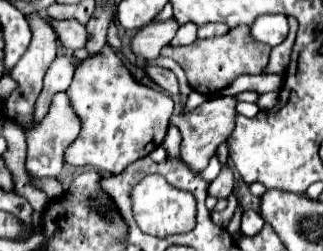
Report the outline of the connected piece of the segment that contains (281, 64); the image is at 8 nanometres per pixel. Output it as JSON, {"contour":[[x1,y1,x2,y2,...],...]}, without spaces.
{"contour":[[288,16,289,32,286,41,282,45,276,45,272,47,272,53,270,53,270,63,266,65,266,69,262,73,282,73,286,71,288,63,291,61,291,53,293,45,296,39,296,33,298,30,298,22,293,16]]}

